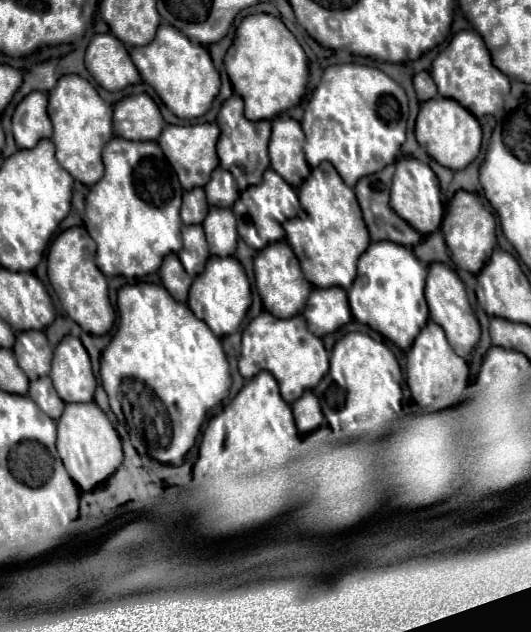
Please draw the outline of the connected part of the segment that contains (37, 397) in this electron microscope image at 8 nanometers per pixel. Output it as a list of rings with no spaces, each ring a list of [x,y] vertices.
[[[38,377],[36,381],[30,381],[30,391],[28,397],[52,419],[60,419],[64,411],[64,401],[58,397],[58,393],[52,387],[50,377]]]

